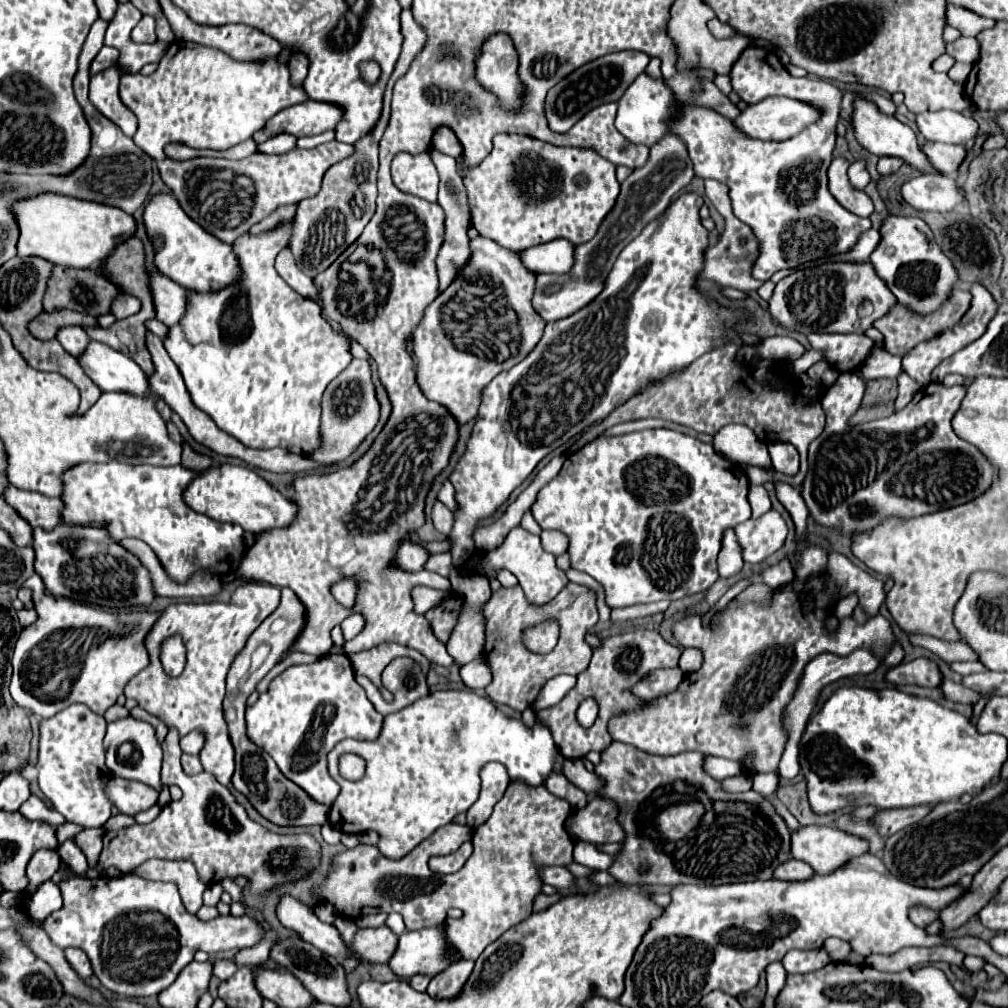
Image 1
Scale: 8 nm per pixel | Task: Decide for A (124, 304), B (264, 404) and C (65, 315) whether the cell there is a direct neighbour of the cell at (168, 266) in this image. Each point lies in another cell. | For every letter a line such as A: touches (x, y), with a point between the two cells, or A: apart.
A: apart
B: touches (228, 284)
C: apart

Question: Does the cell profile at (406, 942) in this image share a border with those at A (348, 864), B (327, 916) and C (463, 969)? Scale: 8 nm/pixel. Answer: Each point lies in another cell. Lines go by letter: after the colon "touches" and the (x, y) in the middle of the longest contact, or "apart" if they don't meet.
A: touches (445, 932)
B: apart
C: touches (446, 968)

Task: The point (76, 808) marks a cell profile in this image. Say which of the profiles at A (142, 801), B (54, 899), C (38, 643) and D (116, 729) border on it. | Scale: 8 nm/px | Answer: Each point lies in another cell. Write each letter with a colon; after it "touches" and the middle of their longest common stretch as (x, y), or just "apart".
A: touches (107, 793)
B: apart
C: touches (72, 704)
D: touches (104, 751)

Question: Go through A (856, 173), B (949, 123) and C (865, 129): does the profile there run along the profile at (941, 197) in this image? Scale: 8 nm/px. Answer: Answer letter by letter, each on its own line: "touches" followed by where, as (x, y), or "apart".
A: apart
B: apart
C: touches (928, 173)

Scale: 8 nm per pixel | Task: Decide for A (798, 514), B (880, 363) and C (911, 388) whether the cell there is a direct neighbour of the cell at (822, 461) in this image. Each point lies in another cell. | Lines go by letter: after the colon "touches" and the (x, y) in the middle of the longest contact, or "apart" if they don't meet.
A: touches (804, 500)
B: touches (860, 376)
C: touches (909, 401)

